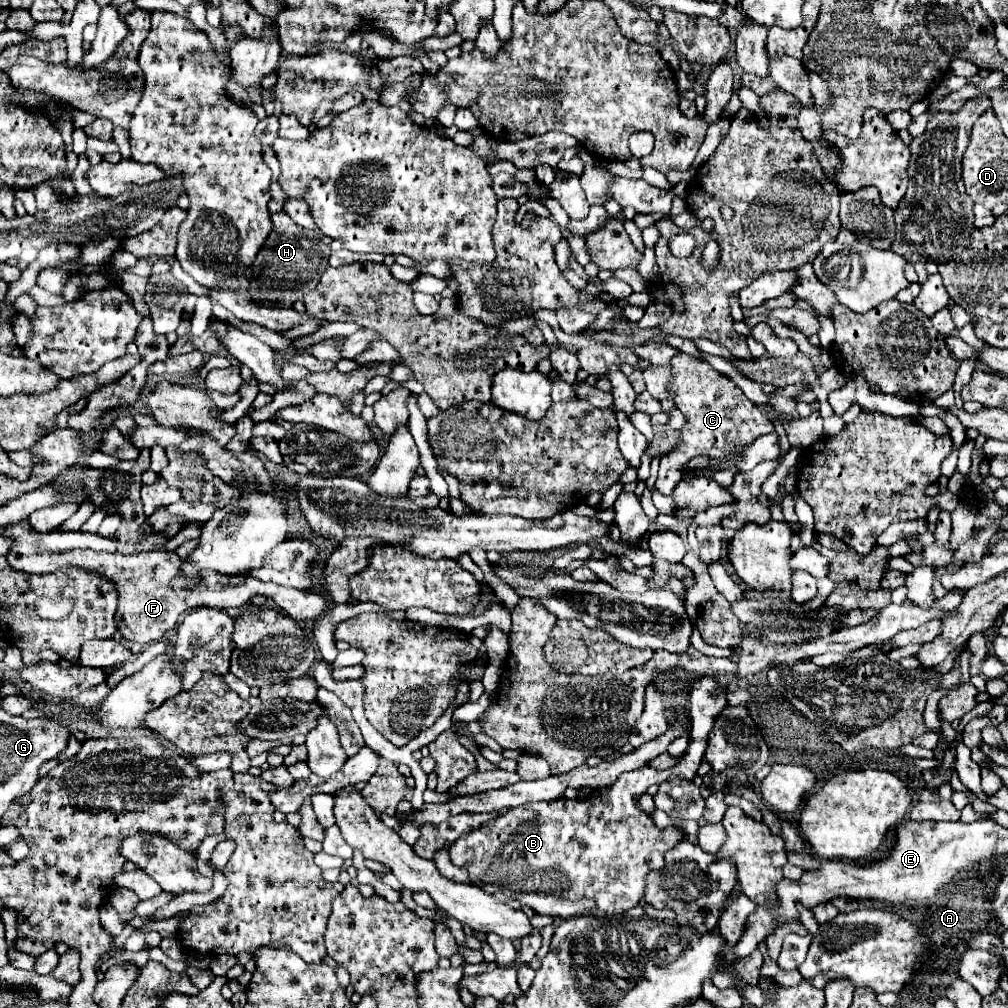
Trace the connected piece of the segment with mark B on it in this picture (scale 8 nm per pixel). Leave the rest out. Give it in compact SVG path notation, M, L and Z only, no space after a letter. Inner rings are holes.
M702 677L692 685L692 693L688 699L690 715L692 715L692 731L686 754L674 767L667 770L650 769L640 767L634 771L626 772L618 783L604 788L592 790L588 797L583 799L554 799L554 801L538 801L538 803L526 803L514 809L508 809L506 813L498 815L496 821L490 821L488 825L474 829L472 833L460 837L449 846L449 855L452 863L458 867L468 869L470 883L484 889L486 893L496 891L508 891L508 897L524 901L524 905L530 905L536 913L550 915L550 917L574 917L574 915L618 915L638 905L640 897L646 889L646 877L652 871L658 871L664 867L664 853L672 849L678 841L684 839L684 833L678 827L668 827L660 831L652 817L638 809L634 799L647 792L651 785L659 785L668 779L668 773L680 775L686 779L692 779L696 773L707 747L708 735L714 729L716 713L724 709L726 695L722 685L716 677Z

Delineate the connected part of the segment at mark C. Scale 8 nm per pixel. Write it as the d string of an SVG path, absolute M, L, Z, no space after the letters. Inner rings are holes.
M680 353L680 357L672 361L668 393L672 395L676 409L684 413L686 425L678 431L680 437L676 439L674 447L660 459L656 489L664 495L670 495L670 491L682 479L682 467L694 457L706 455L710 461L722 463L724 459L730 459L738 449L752 445L756 437L774 429L772 421L742 393L734 381L730 381L730 377L718 373L708 363L692 355Z

